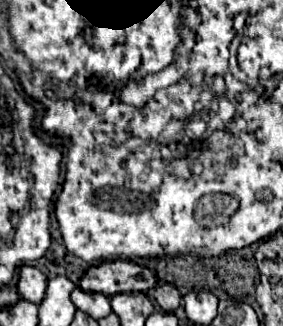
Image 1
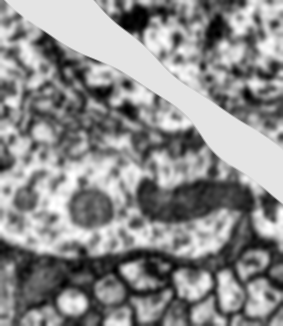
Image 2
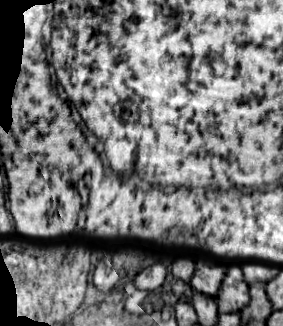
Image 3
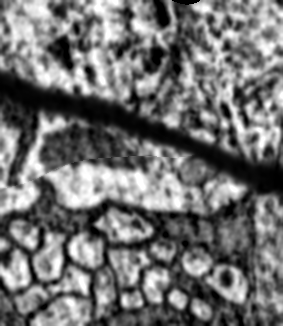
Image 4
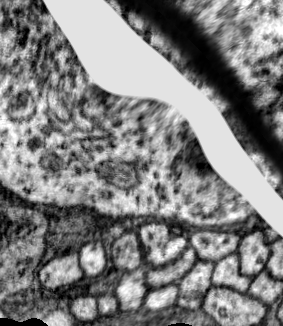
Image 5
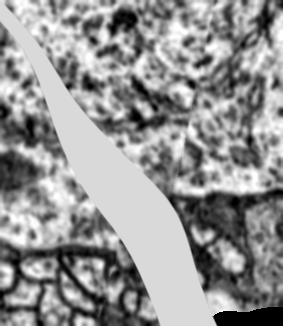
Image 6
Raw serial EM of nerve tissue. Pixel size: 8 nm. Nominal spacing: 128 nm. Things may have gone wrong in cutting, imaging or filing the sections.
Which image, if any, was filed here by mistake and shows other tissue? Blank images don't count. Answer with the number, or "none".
none

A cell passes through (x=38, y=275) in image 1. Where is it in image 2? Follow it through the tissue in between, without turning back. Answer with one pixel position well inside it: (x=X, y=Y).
(x=254, y=260)

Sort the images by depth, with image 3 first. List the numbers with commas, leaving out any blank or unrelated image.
3, 6, 5, 2, 4, 1

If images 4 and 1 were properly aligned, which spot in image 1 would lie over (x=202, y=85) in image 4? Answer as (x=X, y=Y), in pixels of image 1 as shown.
(x=236, y=74)

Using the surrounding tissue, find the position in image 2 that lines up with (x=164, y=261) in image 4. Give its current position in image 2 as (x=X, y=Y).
(x=109, y=301)

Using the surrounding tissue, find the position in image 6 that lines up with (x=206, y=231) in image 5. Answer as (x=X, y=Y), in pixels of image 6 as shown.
(x=45, y=254)

